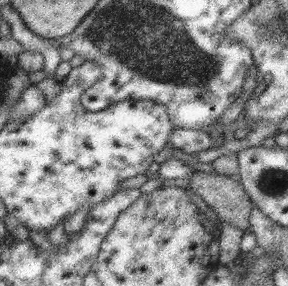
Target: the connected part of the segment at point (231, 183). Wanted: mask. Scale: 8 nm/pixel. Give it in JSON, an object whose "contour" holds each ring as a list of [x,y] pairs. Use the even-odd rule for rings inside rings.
{"contour":[[[192,171],[186,179],[188,189],[198,195],[219,220],[243,233],[248,230],[248,217],[253,203],[238,180],[202,171]]]}

